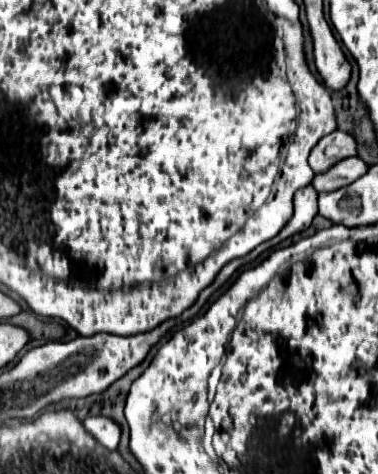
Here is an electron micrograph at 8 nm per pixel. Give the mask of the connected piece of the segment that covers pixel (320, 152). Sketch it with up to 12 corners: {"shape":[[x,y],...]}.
{"shape":[[335,130],[309,154],[313,172],[355,156],[351,134]]}

